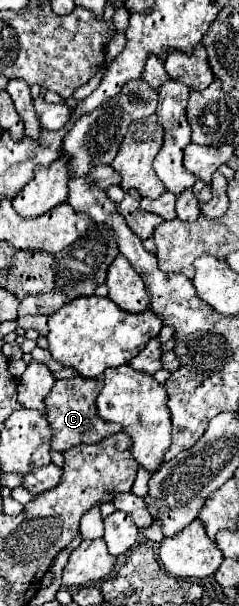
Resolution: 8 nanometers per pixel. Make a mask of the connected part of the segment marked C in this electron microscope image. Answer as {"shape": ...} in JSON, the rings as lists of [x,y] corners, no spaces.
{"shape":[[[59,379],[55,381],[49,397],[47,397],[47,421],[51,427],[51,449],[63,453],[65,449],[79,445],[79,443],[97,443],[105,439],[107,435],[113,435],[121,431],[115,423],[107,423],[97,417],[95,413],[95,399],[101,391],[101,385],[97,379]]]}

